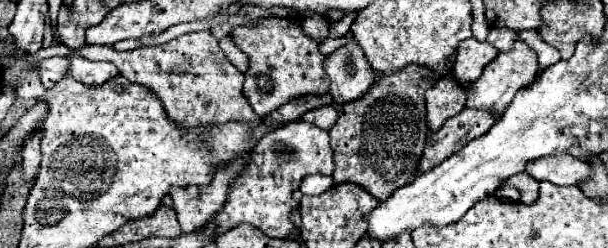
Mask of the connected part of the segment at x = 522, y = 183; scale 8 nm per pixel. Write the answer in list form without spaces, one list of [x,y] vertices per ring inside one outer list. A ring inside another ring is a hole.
[[[526,172],[519,173],[516,177],[504,181],[500,187],[511,185],[520,189],[520,193],[522,193],[522,199],[520,199],[520,201],[522,201],[522,203],[528,203],[528,205],[534,205],[534,203],[536,203],[536,197],[540,195],[540,187],[538,187],[538,183],[534,181],[534,177],[530,177]]]

